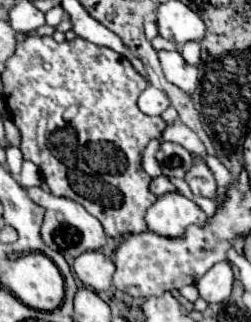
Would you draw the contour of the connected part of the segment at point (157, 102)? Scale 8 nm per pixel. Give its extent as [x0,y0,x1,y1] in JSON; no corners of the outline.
[138,86,170,116]

